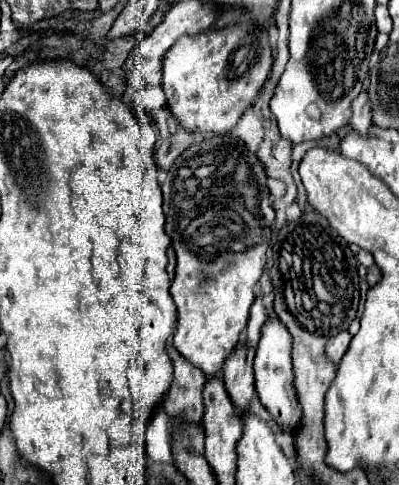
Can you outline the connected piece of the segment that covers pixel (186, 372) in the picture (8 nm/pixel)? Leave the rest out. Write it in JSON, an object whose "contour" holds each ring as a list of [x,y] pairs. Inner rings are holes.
{"contour":[[[170,341],[166,343],[166,353],[174,365],[174,379],[162,407],[170,415],[170,419],[182,415],[188,421],[200,423],[204,415],[202,385],[206,381],[206,375],[198,367],[188,363]]]}

